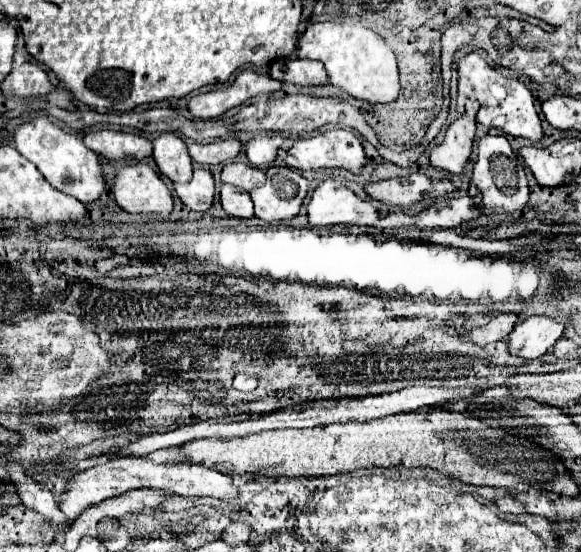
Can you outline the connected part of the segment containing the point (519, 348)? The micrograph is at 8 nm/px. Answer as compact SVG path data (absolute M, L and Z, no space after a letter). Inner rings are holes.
M531 316L525 322L517 324L509 334L507 348L509 354L521 356L525 360L537 360L547 354L553 344L561 338L563 324L547 316Z

